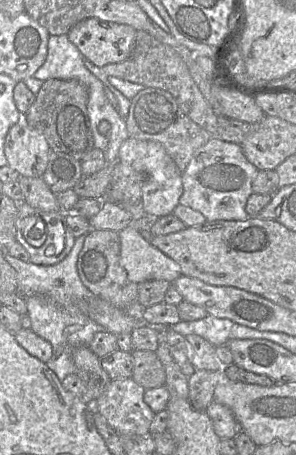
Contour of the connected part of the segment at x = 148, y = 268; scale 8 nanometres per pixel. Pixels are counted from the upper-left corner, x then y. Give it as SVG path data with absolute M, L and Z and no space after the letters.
M138 214L119 232L120 263L128 278L141 283L148 280L166 280L170 283L182 276L178 263L154 247L141 234L150 230L157 216Z

